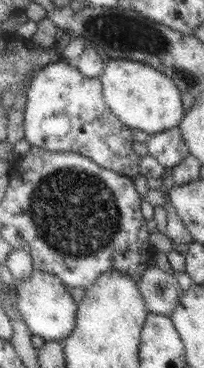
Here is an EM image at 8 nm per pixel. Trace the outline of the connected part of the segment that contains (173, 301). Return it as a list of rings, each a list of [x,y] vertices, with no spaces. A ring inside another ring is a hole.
[[[153,263],[144,269],[136,285],[145,310],[156,315],[169,317],[182,294],[175,275],[161,271]]]

